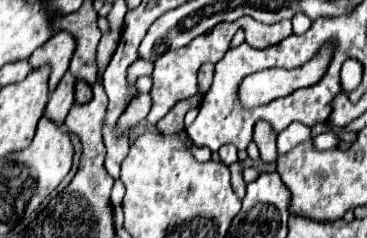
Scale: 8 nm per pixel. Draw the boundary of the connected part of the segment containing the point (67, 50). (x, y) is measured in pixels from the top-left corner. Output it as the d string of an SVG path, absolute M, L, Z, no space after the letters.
M57 31L57 35L53 39L49 39L47 43L43 43L37 51L33 51L33 55L29 57L29 63L33 69L41 67L41 65L51 65L51 77L49 77L49 91L53 91L57 87L57 83L61 81L61 77L65 75L65 71L69 69L69 61L73 57L75 51L75 37L67 31Z

